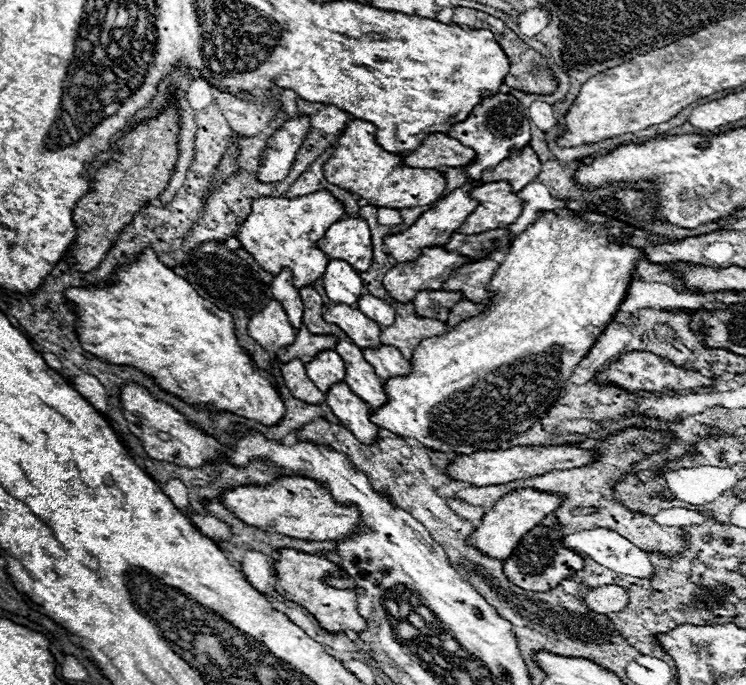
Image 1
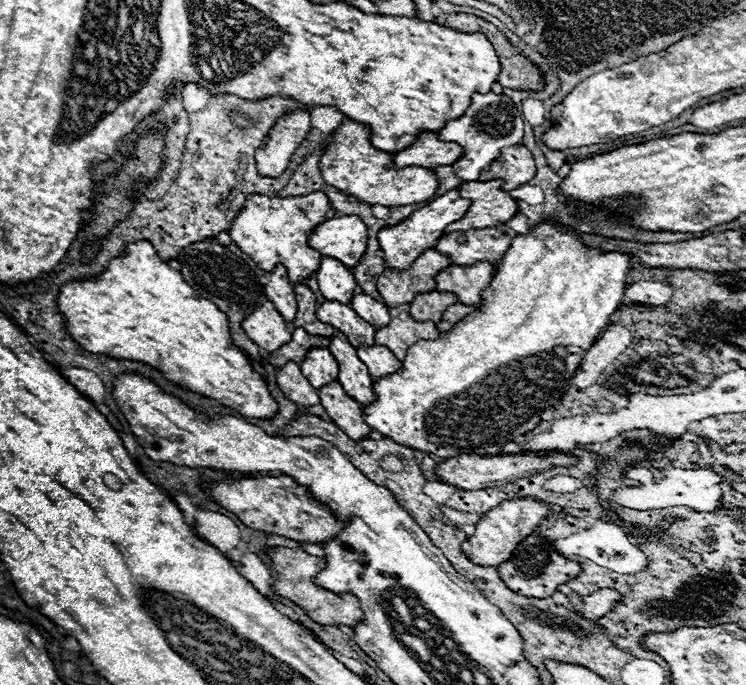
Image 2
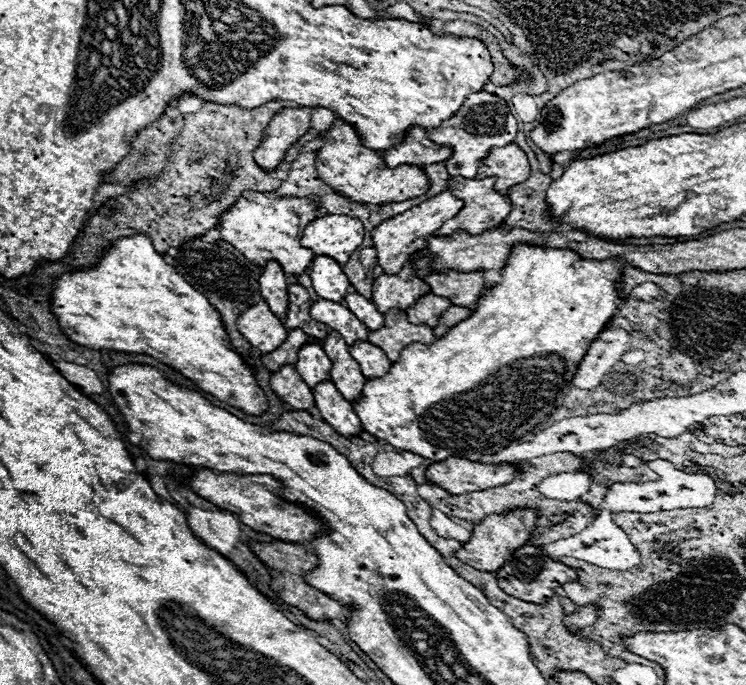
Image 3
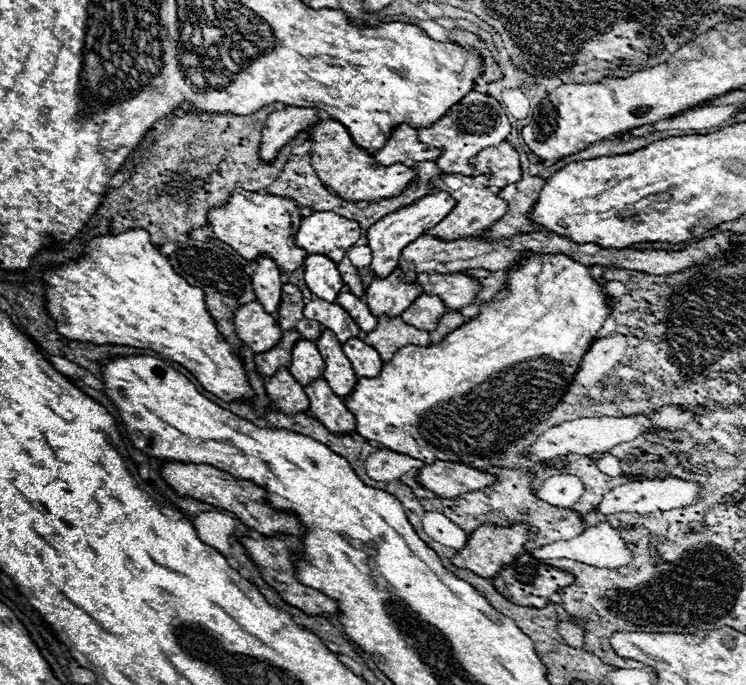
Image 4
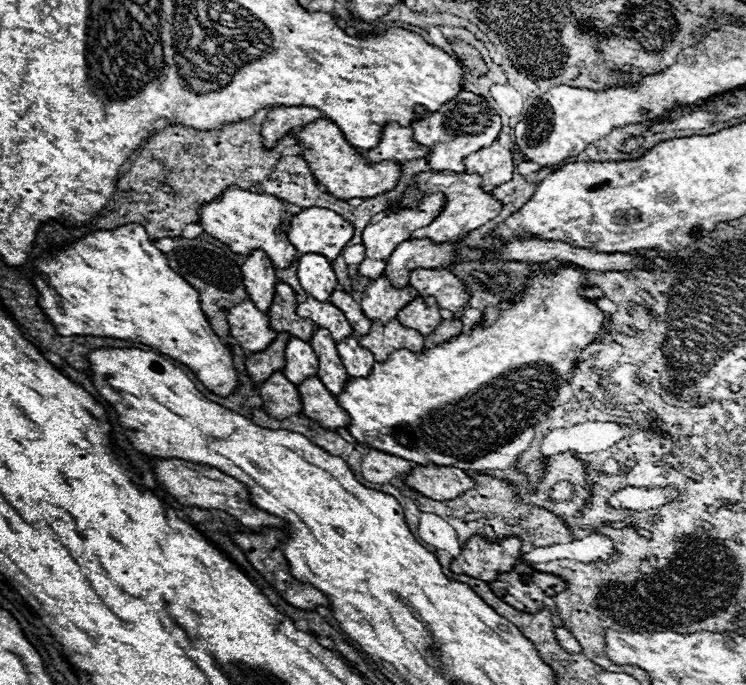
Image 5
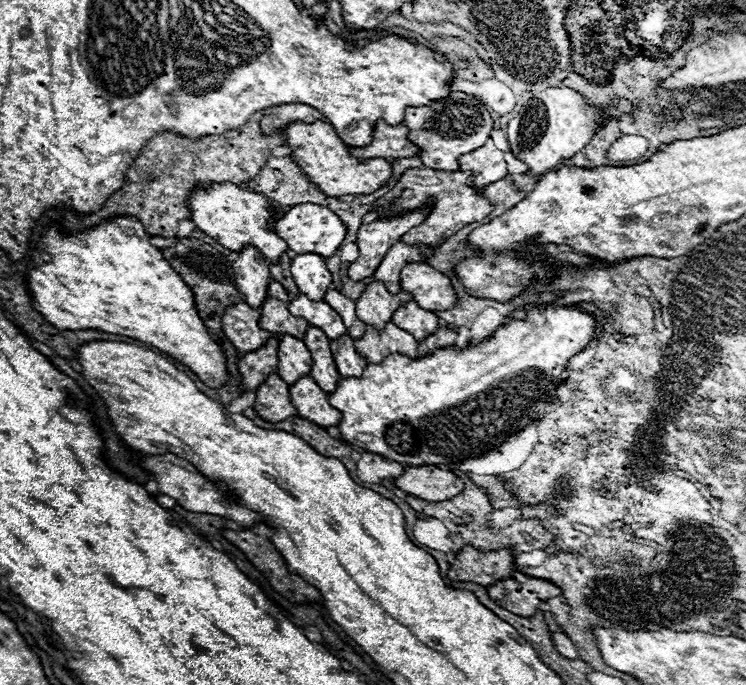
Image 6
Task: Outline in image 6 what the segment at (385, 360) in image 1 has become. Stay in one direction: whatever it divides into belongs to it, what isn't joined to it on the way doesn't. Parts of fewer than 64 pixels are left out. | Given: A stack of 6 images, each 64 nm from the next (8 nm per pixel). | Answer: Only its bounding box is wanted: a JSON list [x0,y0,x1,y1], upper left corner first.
[330,336,368,378]

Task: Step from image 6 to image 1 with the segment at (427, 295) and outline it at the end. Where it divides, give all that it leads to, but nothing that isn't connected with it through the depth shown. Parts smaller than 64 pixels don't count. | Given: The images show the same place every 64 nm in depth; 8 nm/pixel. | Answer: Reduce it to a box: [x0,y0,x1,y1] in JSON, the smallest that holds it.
[444,260,498,304]

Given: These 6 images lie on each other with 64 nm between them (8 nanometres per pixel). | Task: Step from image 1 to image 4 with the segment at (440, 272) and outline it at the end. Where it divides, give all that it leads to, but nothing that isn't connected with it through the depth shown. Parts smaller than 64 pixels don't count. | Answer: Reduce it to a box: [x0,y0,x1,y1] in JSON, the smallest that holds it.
[364,272,422,316]

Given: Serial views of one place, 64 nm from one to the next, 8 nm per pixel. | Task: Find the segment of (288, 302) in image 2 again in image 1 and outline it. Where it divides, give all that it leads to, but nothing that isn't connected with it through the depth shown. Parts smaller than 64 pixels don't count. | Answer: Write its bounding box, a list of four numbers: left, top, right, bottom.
[270,268,302,330]

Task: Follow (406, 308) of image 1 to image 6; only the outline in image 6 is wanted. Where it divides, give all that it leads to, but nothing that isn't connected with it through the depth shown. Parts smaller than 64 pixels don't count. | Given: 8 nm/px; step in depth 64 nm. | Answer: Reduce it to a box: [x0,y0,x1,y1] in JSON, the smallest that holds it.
[354,322,418,364]

